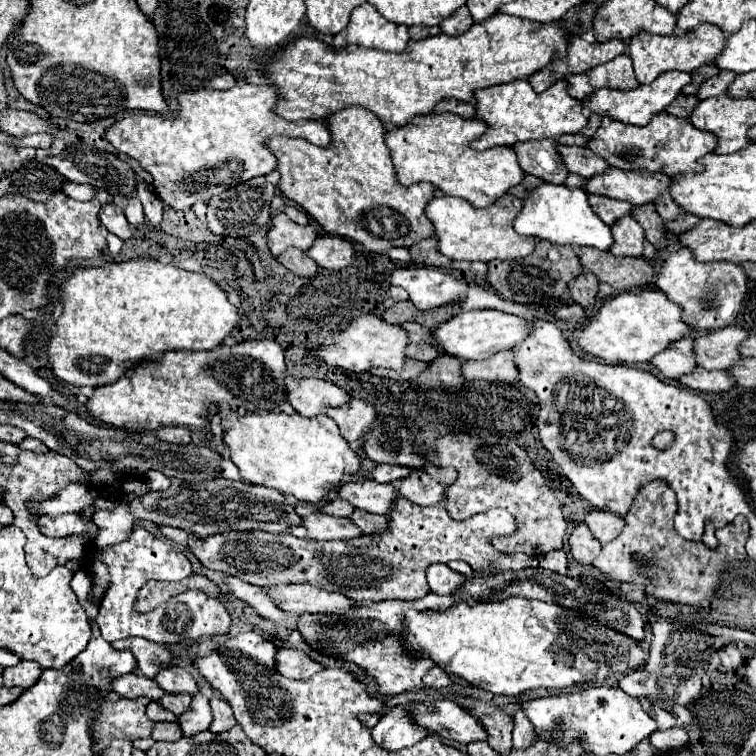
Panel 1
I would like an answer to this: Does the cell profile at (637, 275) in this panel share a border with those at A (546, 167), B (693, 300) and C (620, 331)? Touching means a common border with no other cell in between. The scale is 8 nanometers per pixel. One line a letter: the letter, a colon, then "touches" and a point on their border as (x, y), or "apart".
A: apart
B: touches (654, 277)
C: touches (632, 291)

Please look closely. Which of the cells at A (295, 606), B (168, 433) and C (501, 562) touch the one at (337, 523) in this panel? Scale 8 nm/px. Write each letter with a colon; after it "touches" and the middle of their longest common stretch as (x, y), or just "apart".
A: apart
B: apart
C: touches (333, 539)

